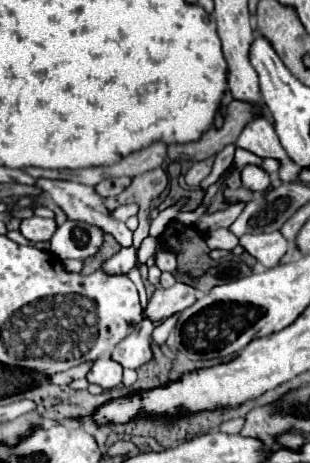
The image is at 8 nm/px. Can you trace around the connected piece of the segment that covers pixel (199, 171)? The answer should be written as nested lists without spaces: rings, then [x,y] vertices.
[[[206,158],[206,160],[202,160],[202,162],[194,162],[192,168],[190,168],[188,174],[186,174],[186,184],[188,184],[188,186],[198,186],[198,184],[210,174],[212,162],[214,162],[214,158]]]

